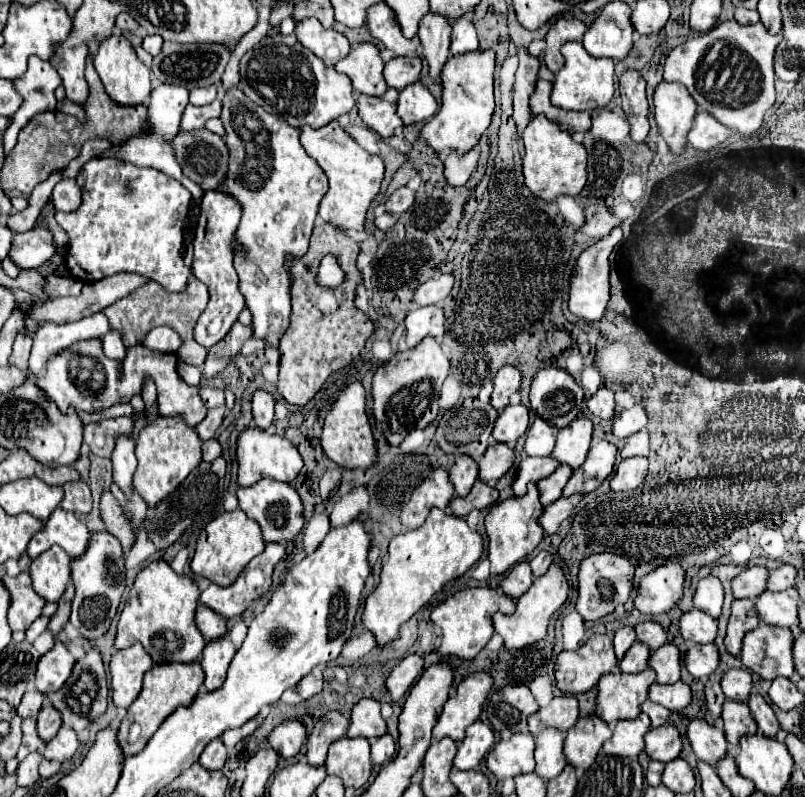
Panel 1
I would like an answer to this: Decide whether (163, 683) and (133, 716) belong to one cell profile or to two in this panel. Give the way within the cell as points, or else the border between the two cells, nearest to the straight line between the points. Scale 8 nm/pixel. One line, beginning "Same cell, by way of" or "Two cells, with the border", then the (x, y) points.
Same cell, by way of (155, 704)

